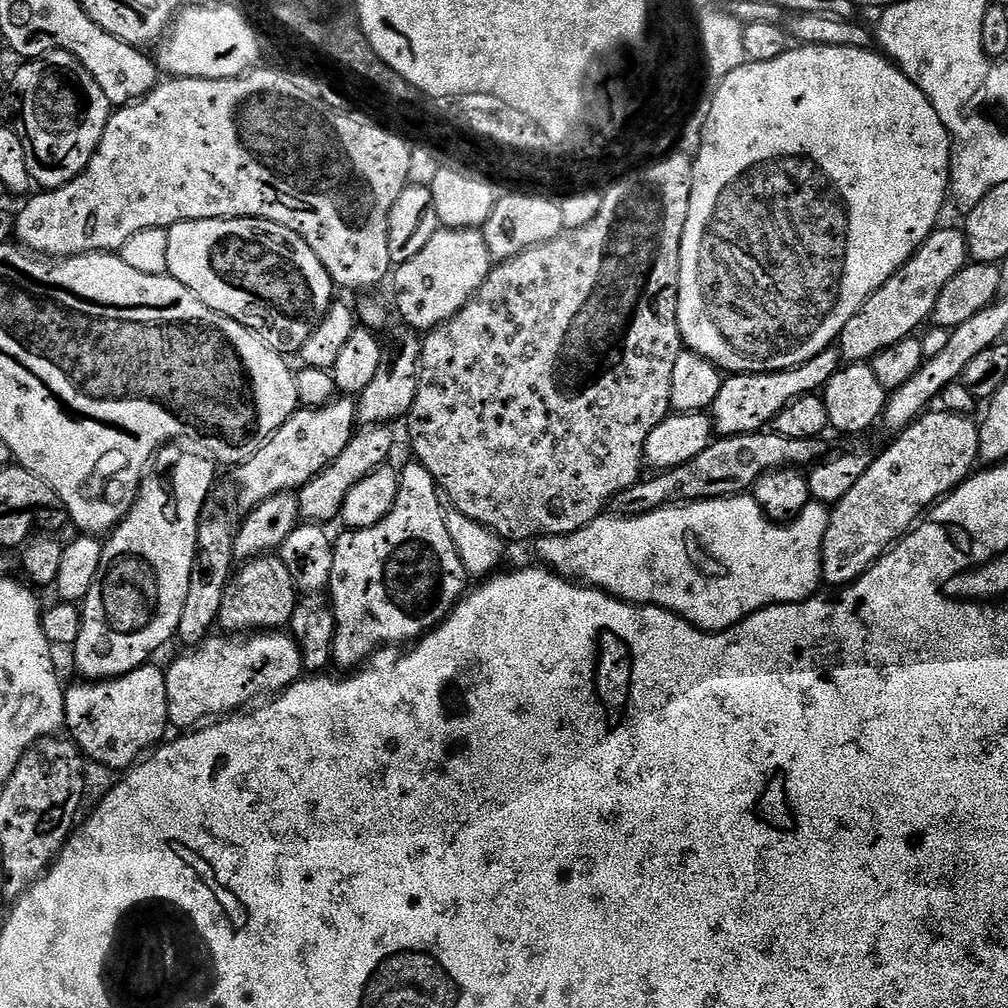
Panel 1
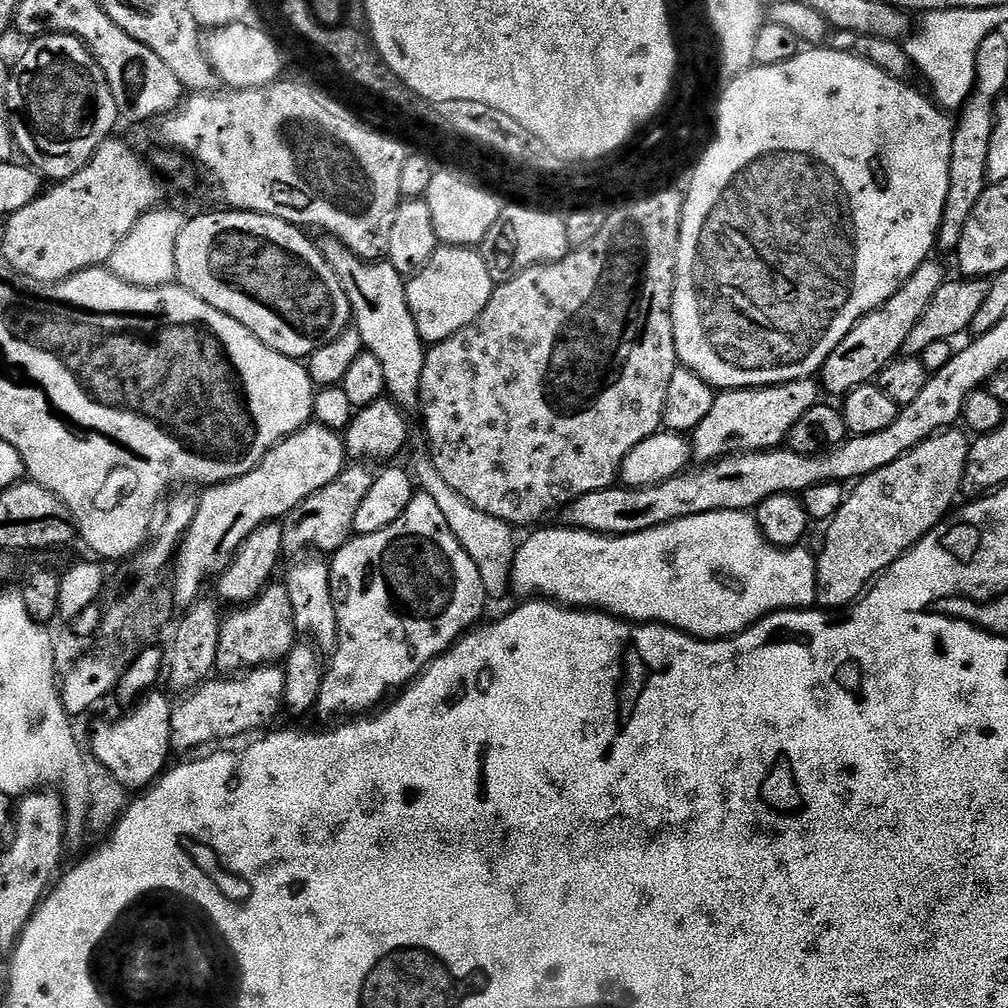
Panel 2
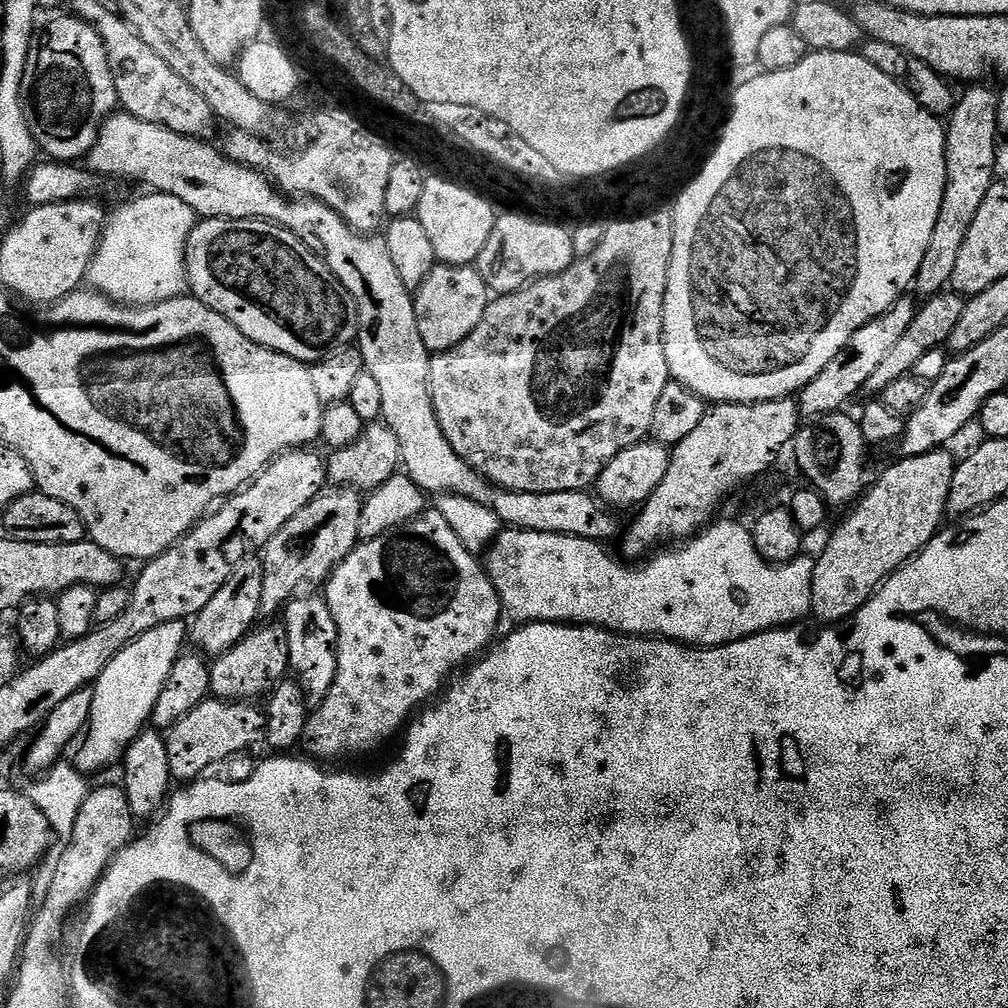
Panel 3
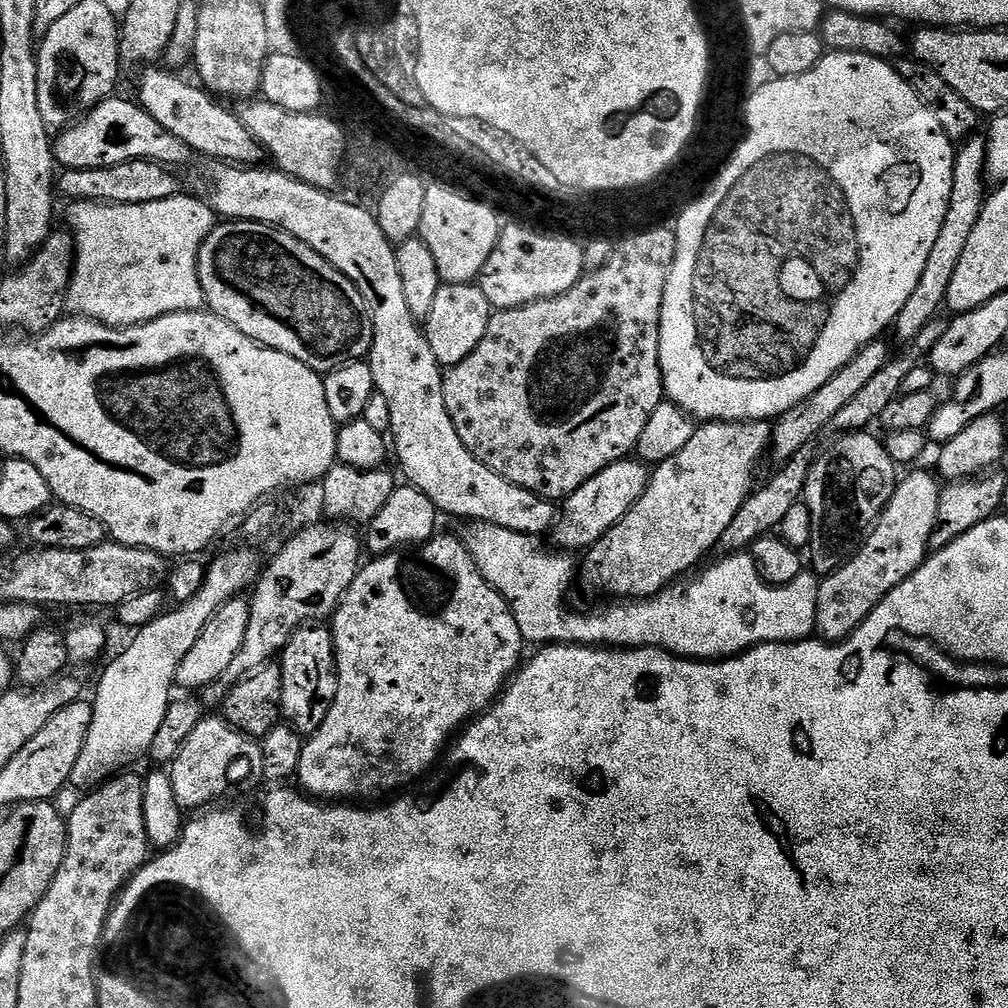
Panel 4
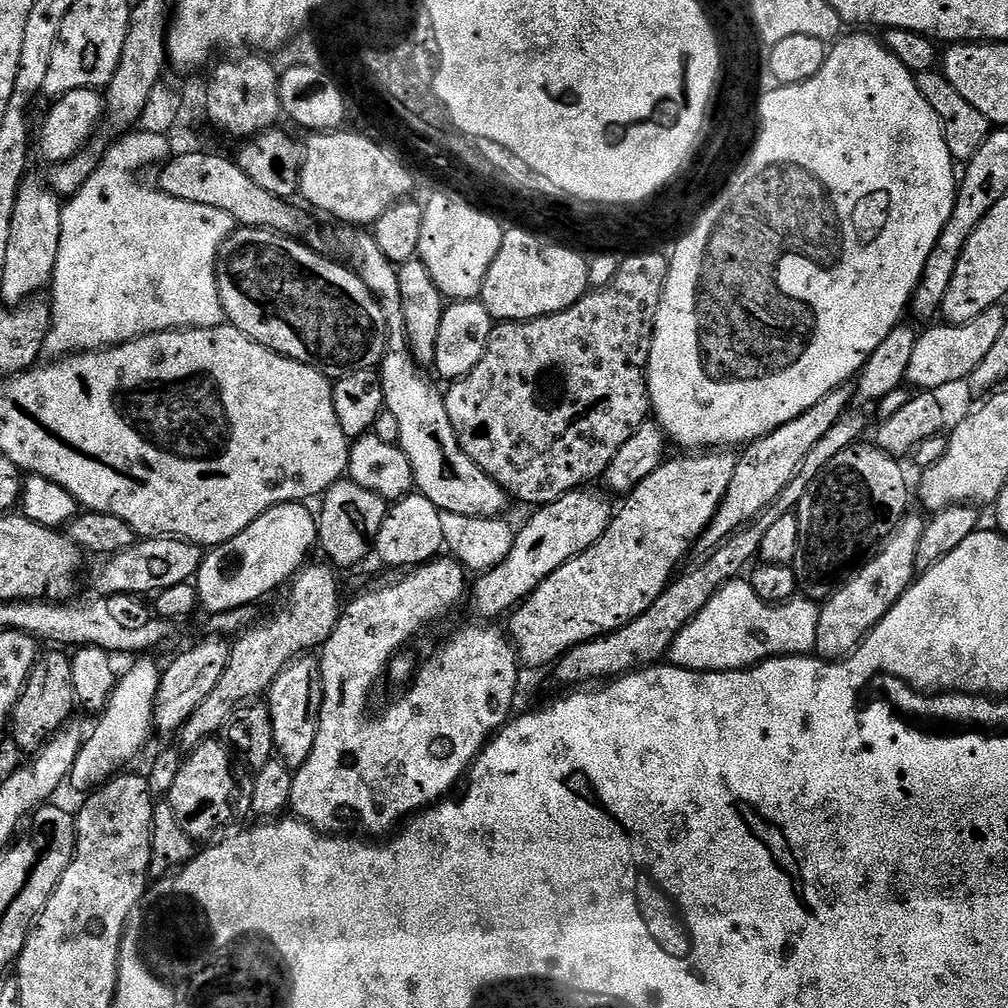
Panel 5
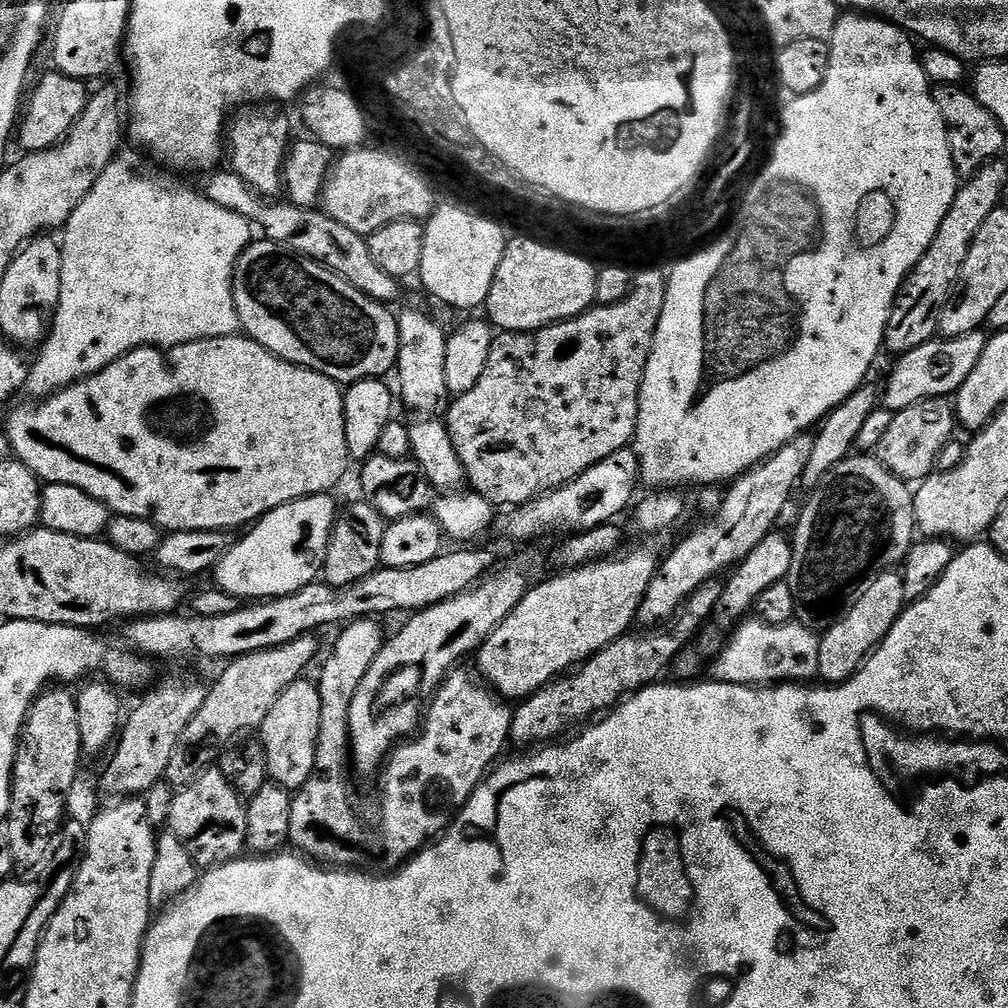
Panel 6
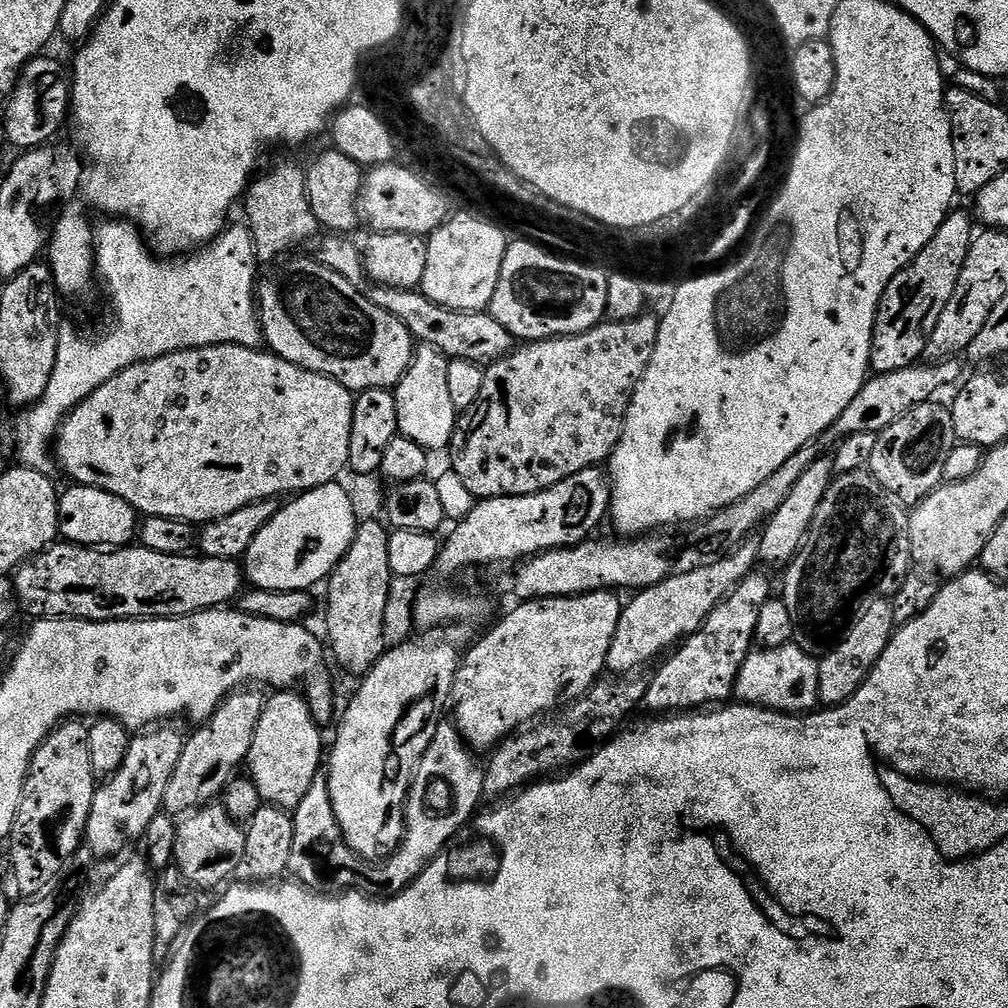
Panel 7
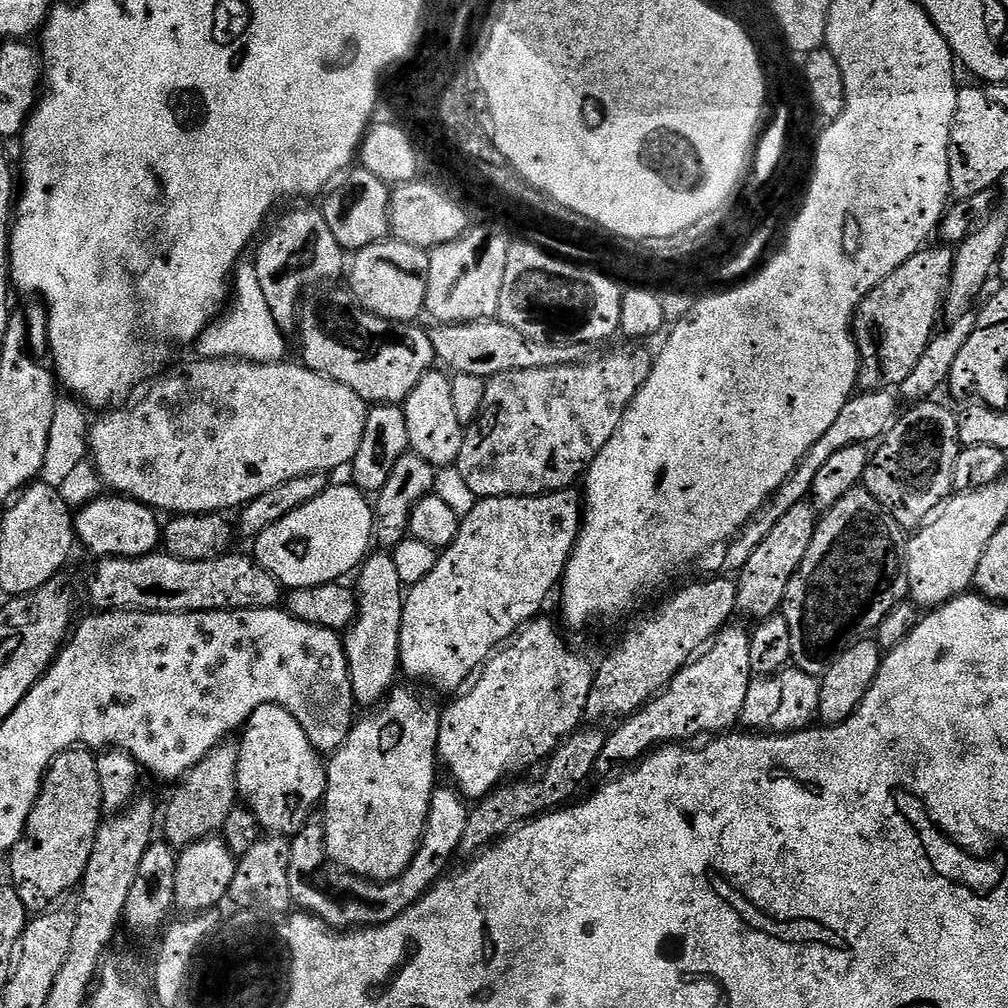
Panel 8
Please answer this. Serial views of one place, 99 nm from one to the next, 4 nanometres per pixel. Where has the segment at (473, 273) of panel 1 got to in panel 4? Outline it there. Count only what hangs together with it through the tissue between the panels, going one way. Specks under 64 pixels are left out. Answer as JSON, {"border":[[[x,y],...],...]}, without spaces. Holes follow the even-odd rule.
{"border":[[[441,283],[434,307],[423,321],[424,337],[430,342],[430,350],[434,350],[434,358],[441,369],[453,368],[462,358],[474,354],[478,342],[486,334],[486,326],[492,317],[493,308],[486,302],[486,294],[482,294],[479,283],[446,284]]]}

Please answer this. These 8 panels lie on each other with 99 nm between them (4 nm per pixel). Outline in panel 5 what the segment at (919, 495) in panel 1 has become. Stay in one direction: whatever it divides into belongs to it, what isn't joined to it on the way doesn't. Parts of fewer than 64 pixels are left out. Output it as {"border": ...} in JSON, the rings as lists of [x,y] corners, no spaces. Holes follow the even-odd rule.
{"border":[[[905,516],[904,521],[896,528],[896,533],[884,543],[873,560],[868,561],[820,604],[818,638],[814,649],[815,655],[820,659],[838,661],[852,655],[856,647],[872,633],[874,626],[878,626],[878,622],[882,622],[882,618],[890,614],[898,598],[906,594],[918,575],[918,538],[922,538],[926,523],[925,517],[920,516]]]}

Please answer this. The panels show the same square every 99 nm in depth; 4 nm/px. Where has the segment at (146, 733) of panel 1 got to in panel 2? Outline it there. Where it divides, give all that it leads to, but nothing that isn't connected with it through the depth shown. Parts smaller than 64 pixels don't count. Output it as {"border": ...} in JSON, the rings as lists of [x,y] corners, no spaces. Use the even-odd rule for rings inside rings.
{"border":[[[157,690],[149,691],[147,694],[141,695],[139,699],[135,701],[131,705],[132,708],[129,710],[128,713],[125,714],[125,716],[120,716],[117,718],[117,720],[100,720],[97,722],[96,725],[92,728],[92,752],[90,748],[90,756],[92,759],[92,756],[97,765],[99,765],[100,768],[109,771],[110,774],[114,776],[122,784],[124,788],[127,789],[129,793],[136,794],[139,793],[141,790],[149,788],[150,785],[155,784],[157,778],[159,776],[164,775],[166,769],[169,767],[170,759],[168,760],[168,756],[170,757],[170,753],[172,752],[172,709],[174,707],[173,701],[168,701],[166,697],[163,696],[162,693],[156,692]]]}

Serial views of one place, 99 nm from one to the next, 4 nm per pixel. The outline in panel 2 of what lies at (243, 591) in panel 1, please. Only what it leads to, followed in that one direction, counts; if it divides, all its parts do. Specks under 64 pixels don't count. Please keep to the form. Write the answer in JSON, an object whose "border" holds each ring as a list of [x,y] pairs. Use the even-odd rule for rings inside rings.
{"border":[[[269,582],[249,604],[233,607],[229,612],[232,613],[220,621],[217,673],[239,674],[249,668],[279,665],[298,642],[294,605],[283,582]]]}

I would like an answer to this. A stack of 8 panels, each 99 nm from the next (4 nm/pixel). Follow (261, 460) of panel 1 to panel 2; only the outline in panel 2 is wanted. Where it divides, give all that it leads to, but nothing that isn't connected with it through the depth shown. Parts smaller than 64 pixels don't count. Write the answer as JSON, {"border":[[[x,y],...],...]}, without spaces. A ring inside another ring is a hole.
{"border":[[[309,422],[303,428],[298,429],[294,434],[290,434],[282,442],[278,442],[250,470],[250,474],[242,474],[233,480],[227,480],[225,484],[213,484],[203,489],[204,493],[199,493],[199,503],[196,505],[194,522],[190,522],[187,532],[180,540],[180,546],[176,550],[175,557],[170,565],[170,600],[173,605],[177,604],[180,610],[188,608],[195,600],[201,599],[204,583],[208,579],[218,578],[230,566],[230,562],[236,557],[236,552],[258,530],[258,526],[283,521],[285,516],[289,516],[298,505],[306,502],[310,494],[318,494],[325,486],[330,486],[338,474],[349,463],[348,451],[344,449],[343,435],[337,429],[327,428],[315,422]]]}

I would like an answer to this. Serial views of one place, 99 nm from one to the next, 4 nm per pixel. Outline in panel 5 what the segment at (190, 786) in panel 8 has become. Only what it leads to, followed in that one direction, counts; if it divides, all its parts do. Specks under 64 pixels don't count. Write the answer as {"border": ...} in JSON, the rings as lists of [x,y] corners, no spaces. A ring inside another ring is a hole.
{"border":[[[312,562],[301,568],[287,589],[288,601],[284,609],[273,620],[249,628],[231,645],[232,653],[222,678],[218,678],[218,686],[210,690],[206,702],[202,702],[202,706],[190,714],[178,733],[179,747],[185,753],[193,752],[198,745],[213,739],[236,708],[263,697],[293,660],[319,649],[328,641],[330,634],[334,634],[334,626],[342,615],[340,580],[336,577],[337,569],[324,564]]]}

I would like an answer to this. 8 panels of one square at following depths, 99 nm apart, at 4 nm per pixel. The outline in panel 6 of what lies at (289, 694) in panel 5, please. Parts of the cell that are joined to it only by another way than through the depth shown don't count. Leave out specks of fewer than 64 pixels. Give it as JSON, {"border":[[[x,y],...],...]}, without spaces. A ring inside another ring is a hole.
{"border":[[[308,678],[295,680],[270,706],[270,714],[266,714],[266,722],[258,729],[259,743],[266,750],[266,766],[268,779],[284,789],[295,790],[308,781],[314,772],[314,754],[318,742],[318,726],[322,718],[322,698],[320,689]]]}

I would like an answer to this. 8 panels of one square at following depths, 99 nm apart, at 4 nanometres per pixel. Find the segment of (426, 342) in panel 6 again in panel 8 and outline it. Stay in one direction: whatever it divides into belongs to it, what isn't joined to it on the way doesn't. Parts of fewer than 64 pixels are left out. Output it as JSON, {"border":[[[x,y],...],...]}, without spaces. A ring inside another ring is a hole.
{"border":[[[433,370],[425,374],[402,405],[409,449],[426,458],[426,462],[430,462],[438,470],[455,465],[458,450],[462,450],[465,430],[465,425],[458,422],[454,411],[454,401],[450,395],[451,379],[447,375],[444,377],[445,373],[439,371]]]}

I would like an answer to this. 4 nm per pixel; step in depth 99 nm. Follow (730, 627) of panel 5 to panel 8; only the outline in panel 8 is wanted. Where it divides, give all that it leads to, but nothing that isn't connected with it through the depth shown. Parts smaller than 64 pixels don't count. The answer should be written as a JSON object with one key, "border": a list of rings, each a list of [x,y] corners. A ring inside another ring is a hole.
{"border":[[[789,666],[770,676],[753,679],[750,694],[746,694],[746,706],[742,717],[745,729],[760,734],[799,732],[807,728],[820,714],[820,680],[806,674],[801,668]]]}

